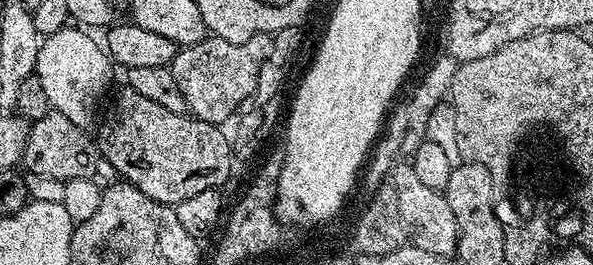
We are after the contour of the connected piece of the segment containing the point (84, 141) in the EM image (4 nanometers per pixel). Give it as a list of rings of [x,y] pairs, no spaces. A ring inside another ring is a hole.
[[[51,110],[43,114],[43,118],[29,124],[29,137],[21,155],[21,164],[28,175],[62,182],[87,179],[94,175],[97,160],[99,164],[99,149],[94,137],[86,129],[71,122],[66,115]]]

